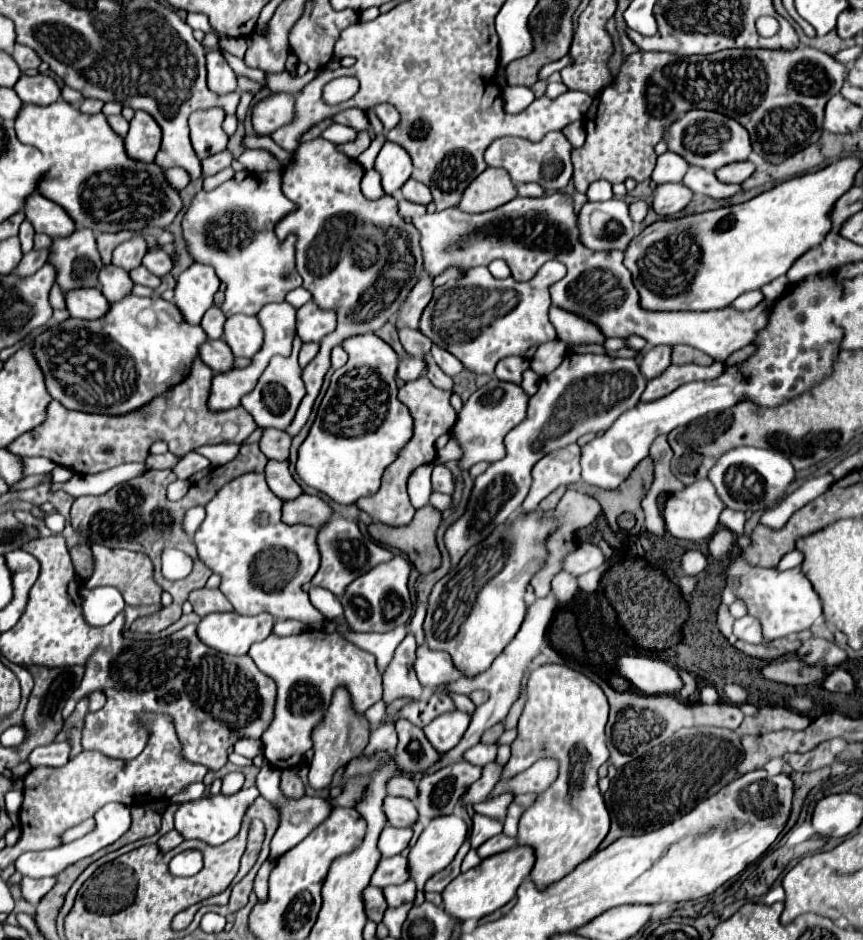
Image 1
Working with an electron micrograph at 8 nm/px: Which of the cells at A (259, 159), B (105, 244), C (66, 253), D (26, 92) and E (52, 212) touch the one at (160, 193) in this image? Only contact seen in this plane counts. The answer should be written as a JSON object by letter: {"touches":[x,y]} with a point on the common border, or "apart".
{"A":"apart","B":{"touches":[119,231]},"C":{"touches":[88,229]},"D":{"touches":[42,105]},"E":{"touches":[59,206]}}

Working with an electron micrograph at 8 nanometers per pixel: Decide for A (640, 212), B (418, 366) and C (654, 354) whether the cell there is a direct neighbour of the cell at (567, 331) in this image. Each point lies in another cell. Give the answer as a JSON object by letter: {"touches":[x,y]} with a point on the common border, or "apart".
{"A":"apart","B":"apart","C":"apart"}

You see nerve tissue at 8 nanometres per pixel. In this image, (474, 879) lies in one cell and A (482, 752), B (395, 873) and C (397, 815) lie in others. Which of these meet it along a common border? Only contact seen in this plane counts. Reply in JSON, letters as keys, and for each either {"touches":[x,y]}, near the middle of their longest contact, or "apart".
{"A":"apart","B":"apart","C":"apart"}

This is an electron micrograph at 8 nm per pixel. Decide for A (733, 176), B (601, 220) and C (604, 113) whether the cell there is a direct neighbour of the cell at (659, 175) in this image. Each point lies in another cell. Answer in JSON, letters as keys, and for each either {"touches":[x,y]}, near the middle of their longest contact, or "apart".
{"A":"apart","B":"apart","C":{"touches":[654,167]}}

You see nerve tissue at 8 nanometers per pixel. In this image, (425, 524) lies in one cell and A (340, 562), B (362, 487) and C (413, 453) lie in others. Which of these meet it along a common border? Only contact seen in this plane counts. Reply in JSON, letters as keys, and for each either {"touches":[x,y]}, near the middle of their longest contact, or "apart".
{"A":{"touches":[382,544]},"B":"apart","C":{"touches":[395,526]}}

